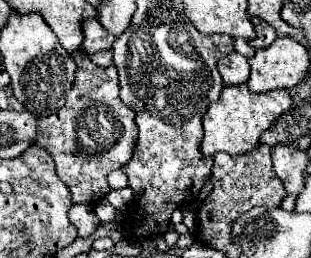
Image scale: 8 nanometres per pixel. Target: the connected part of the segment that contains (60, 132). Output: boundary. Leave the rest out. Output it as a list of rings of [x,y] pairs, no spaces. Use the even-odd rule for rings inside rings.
[[[76,50],[72,54],[72,58],[74,58],[78,70],[76,70],[72,88],[68,92],[66,104],[56,114],[52,114],[48,118],[38,118],[38,138],[34,144],[40,148],[46,148],[52,154],[52,158],[56,162],[56,172],[72,194],[72,204],[96,204],[98,200],[102,200],[108,194],[106,176],[112,170],[122,168],[132,158],[136,138],[138,138],[138,128],[134,122],[136,114],[126,104],[122,104],[122,100],[118,98],[120,88],[118,88],[116,66],[108,66],[108,68],[96,66],[94,62],[90,62],[88,56],[82,54],[82,50]]]

